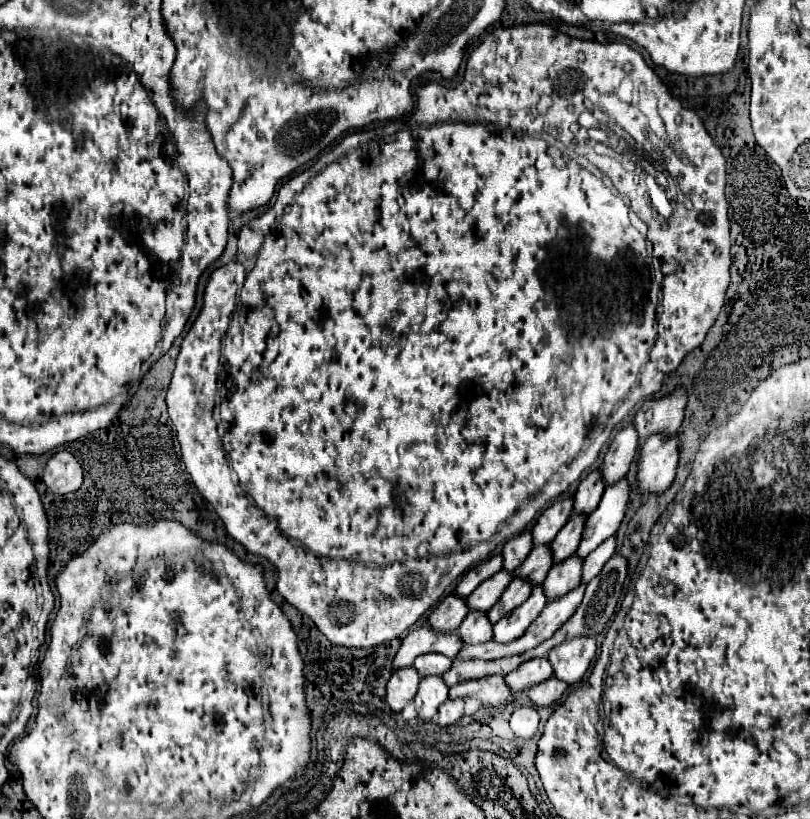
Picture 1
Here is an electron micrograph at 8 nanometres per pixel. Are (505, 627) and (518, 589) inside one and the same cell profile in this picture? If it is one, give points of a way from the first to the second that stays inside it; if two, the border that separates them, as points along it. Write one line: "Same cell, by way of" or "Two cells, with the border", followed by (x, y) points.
Two cells, with the border (494, 624), (501, 617), (512, 613), (513, 609), (525, 603), (534, 586)

